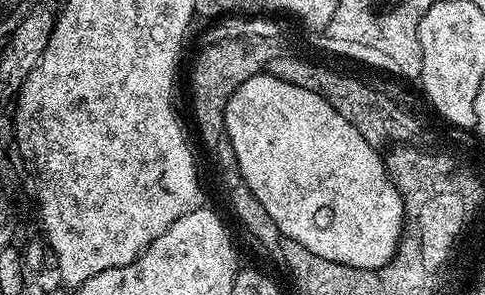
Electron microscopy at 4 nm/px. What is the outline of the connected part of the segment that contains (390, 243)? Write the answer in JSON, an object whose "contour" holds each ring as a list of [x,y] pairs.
{"contour":[[[262,73],[243,81],[235,89],[235,93],[227,101],[225,106],[225,134],[224,138],[231,145],[237,162],[237,173],[240,182],[245,182],[248,194],[252,195],[255,202],[263,209],[267,209],[267,217],[275,221],[277,229],[281,231],[284,238],[298,242],[303,249],[309,249],[316,257],[326,258],[327,261],[335,261],[339,265],[354,266],[355,269],[380,272],[382,267],[387,266],[393,260],[393,254],[397,251],[397,243],[401,239],[401,228],[404,225],[405,206],[396,185],[389,180],[385,171],[385,160],[378,148],[372,147],[363,139],[355,125],[346,118],[341,117],[318,94],[309,93],[306,89],[297,85],[291,85],[287,81],[279,81],[279,77],[268,73]]]}

